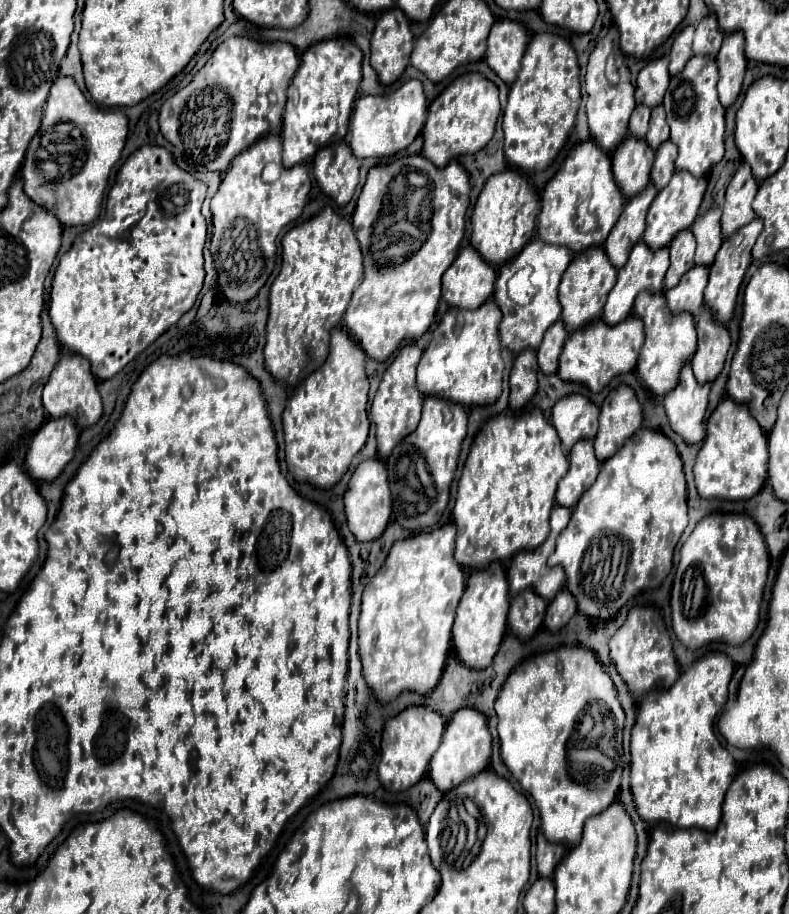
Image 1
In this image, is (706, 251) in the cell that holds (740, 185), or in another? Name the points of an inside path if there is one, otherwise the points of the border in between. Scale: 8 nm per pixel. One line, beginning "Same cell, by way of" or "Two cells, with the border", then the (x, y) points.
Two cells, with the border (721, 205), (722, 214), (720, 214), (720, 224), (724, 238)

